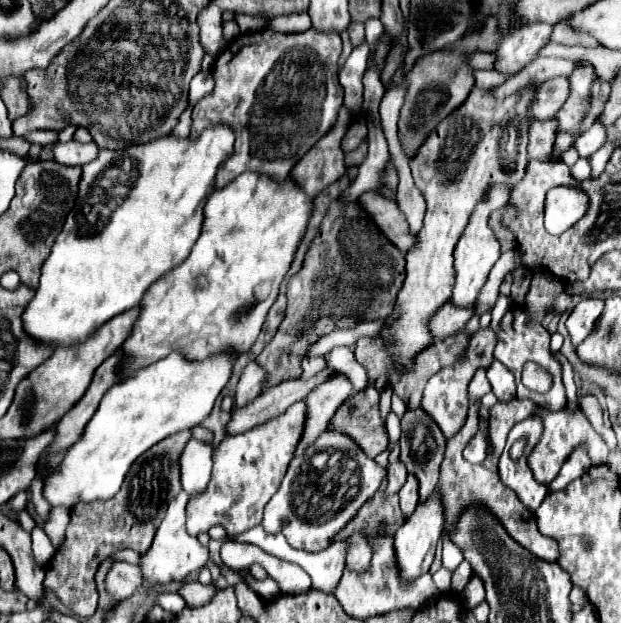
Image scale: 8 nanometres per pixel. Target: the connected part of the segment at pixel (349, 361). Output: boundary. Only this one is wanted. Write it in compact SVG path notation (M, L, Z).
M340 346L340 348L332 350L330 354L326 354L326 360L328 360L330 368L334 368L340 374L344 374L352 382L354 392L360 392L362 388L368 386L368 374L358 364L358 360L354 356L354 350L350 350L346 346Z

